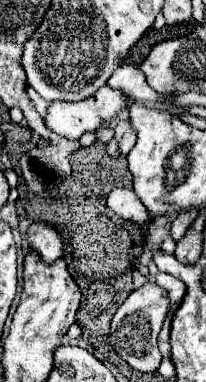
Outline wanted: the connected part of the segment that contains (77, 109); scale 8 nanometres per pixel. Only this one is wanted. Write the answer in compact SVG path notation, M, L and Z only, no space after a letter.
M104 85L92 97L88 97L86 101L78 101L78 103L62 103L62 101L56 101L56 103L50 103L48 113L46 113L46 125L54 133L58 133L58 135L62 135L66 139L78 139L86 131L88 133L94 133L100 125L104 125L106 121L112 121L114 117L118 117L124 109L128 109L134 103L136 103L134 97L128 97L120 89L112 89L112 87Z

